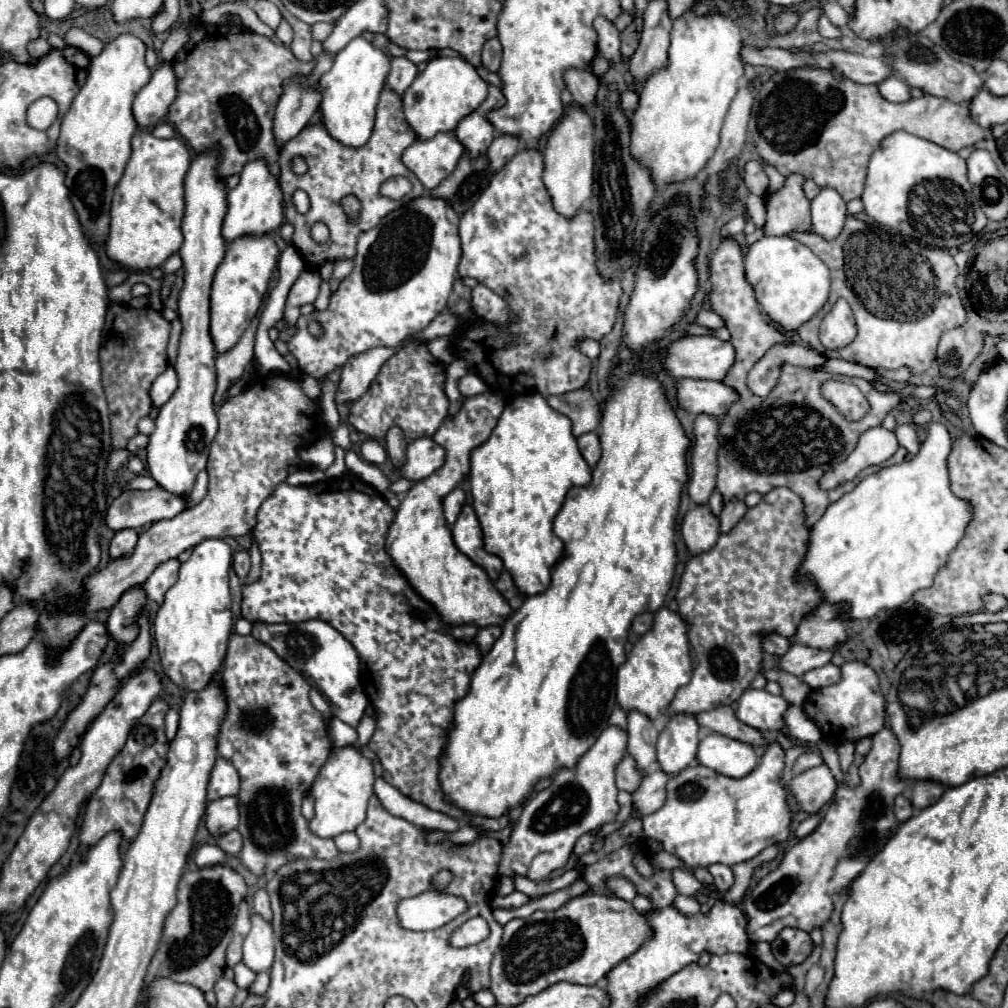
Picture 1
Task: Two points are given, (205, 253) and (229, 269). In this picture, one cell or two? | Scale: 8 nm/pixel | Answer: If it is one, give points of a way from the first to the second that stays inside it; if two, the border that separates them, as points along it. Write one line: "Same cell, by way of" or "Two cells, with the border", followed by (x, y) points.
Two cells, with the border (214, 347), (211, 334), (209, 333), (210, 290), (217, 267), (219, 267), (224, 259), (226, 244)

